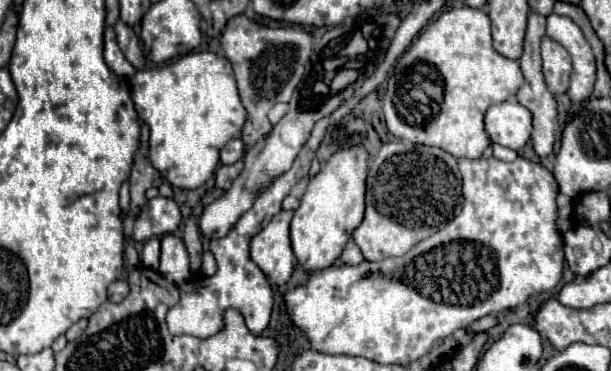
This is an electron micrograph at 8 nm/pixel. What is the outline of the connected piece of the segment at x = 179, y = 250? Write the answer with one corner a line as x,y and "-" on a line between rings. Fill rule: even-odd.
163,235
161,237
161,263
159,273
163,279
175,283
177,287
189,281
191,269
189,269
189,253
185,249
185,243
177,235

